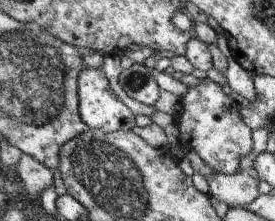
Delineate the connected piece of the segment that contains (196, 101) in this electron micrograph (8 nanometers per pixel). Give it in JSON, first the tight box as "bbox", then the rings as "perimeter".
{"bbox":[176,78,253,175],"perimeter":[[[206,78],[181,97],[182,112],[176,118],[180,131],[179,144],[185,150],[194,150],[214,173],[226,175],[238,172],[241,158],[250,156],[253,131],[240,116],[240,106],[222,92],[221,86]]]}

